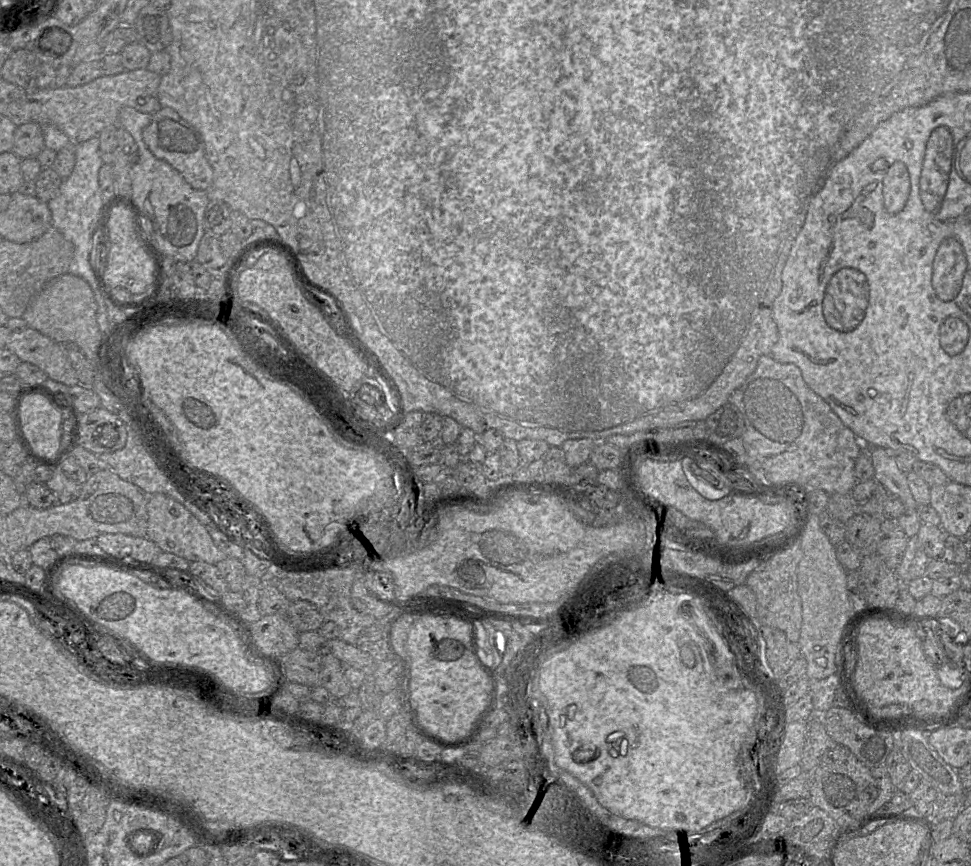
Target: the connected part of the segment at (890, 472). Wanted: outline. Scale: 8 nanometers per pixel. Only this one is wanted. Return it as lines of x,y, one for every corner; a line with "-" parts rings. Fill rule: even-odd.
868,448
874,467
874,479
880,482
889,494
898,496
906,508
916,509
917,502
913,498
908,485
907,476
896,463
892,455
884,448

